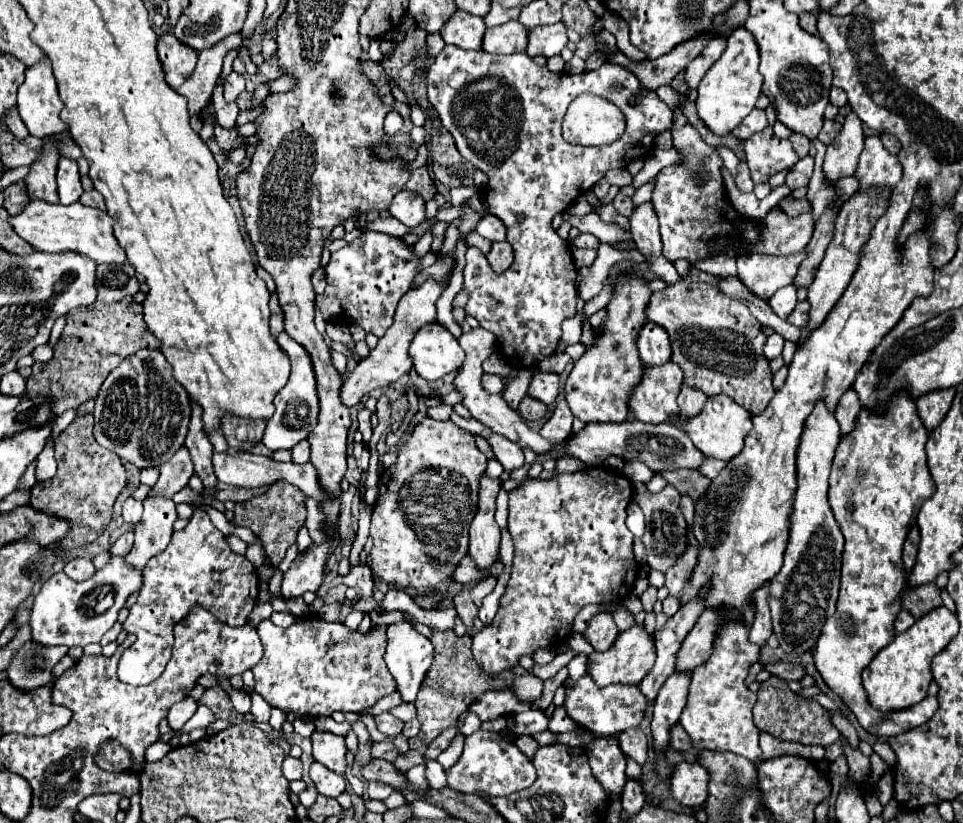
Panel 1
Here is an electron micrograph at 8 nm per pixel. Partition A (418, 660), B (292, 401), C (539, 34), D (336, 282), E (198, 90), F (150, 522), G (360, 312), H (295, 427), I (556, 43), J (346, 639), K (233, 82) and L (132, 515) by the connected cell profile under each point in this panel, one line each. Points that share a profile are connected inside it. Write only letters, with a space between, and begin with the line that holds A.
A
B H
C I
D G
E
F
J
K
L

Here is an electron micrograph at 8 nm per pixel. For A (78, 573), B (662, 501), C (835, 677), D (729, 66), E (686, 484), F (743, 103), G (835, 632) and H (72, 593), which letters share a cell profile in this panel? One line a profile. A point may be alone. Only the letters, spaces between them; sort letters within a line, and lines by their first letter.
A
B
C G
D F
E
H

